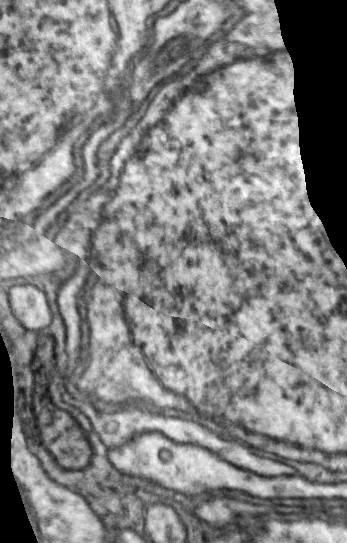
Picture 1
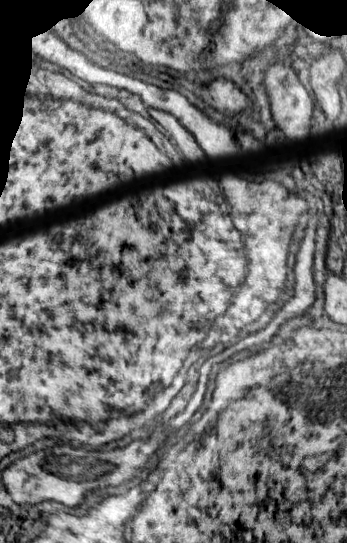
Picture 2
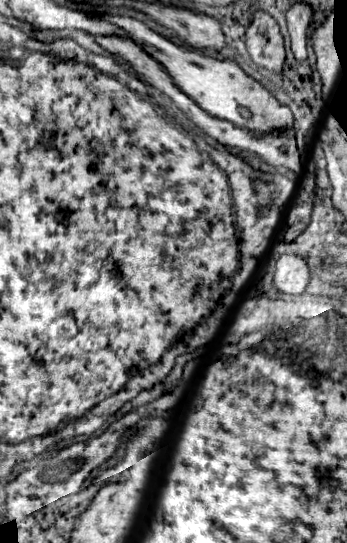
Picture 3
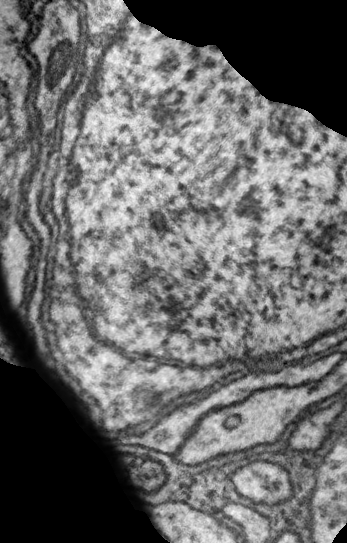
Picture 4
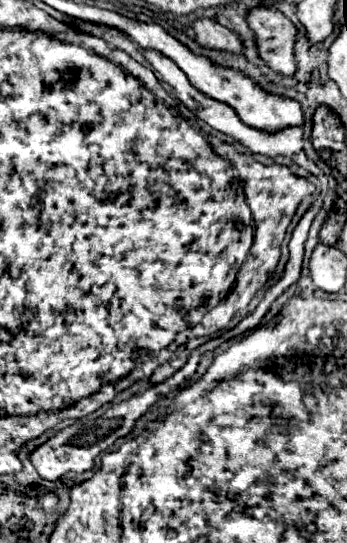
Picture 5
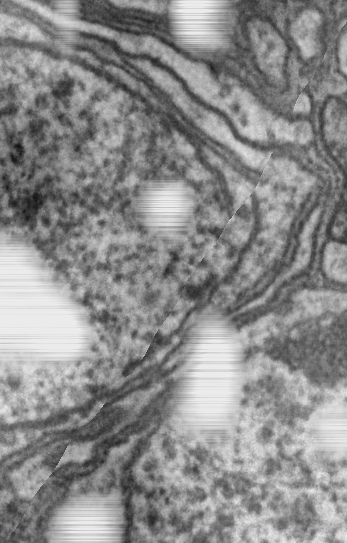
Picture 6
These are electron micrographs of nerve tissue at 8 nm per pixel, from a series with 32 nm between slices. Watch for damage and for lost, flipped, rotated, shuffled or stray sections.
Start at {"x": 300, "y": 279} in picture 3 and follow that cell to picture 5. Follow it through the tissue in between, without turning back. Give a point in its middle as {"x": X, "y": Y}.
{"x": 329, "y": 267}

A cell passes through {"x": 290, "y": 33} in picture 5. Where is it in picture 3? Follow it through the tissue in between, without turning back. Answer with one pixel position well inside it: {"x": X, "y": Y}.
{"x": 265, "y": 41}

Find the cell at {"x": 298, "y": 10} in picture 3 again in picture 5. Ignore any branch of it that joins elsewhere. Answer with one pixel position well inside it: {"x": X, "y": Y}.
{"x": 317, "y": 12}

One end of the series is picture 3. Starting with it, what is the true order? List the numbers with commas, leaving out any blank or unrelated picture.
3, 4, 1, 2, 6, 5

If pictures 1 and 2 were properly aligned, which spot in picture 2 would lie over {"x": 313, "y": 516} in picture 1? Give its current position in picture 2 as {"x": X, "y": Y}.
{"x": 144, "y": 63}

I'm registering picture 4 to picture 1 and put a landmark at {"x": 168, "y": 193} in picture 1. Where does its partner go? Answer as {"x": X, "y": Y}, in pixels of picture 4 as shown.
{"x": 115, "y": 199}

